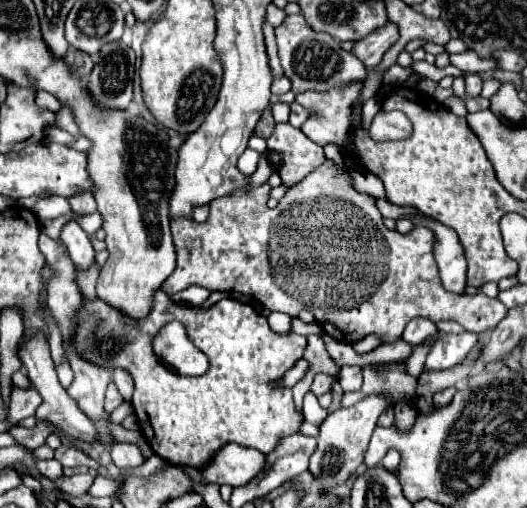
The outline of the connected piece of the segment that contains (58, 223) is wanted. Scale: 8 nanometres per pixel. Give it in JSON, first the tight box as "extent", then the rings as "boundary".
{"extent":[42,216,72,238],"boundary":[[[58,216],[58,218],[54,218],[54,220],[46,220],[46,222],[42,224],[42,228],[44,228],[44,232],[46,232],[48,236],[58,238],[60,232],[62,232],[62,228],[64,228],[70,220],[72,220],[72,216]]]}

